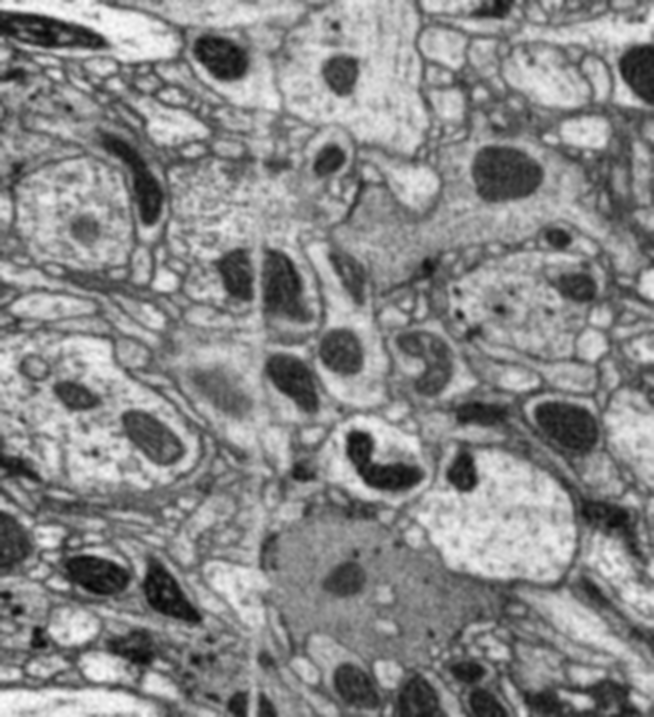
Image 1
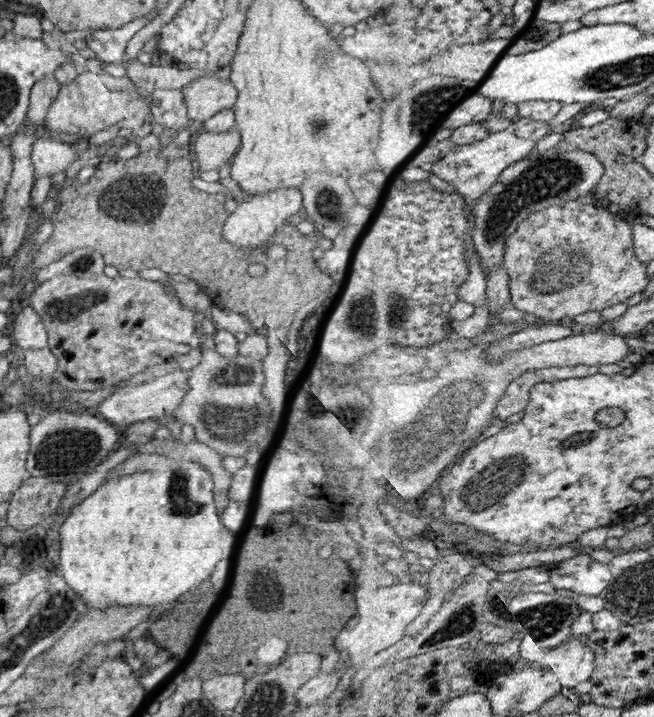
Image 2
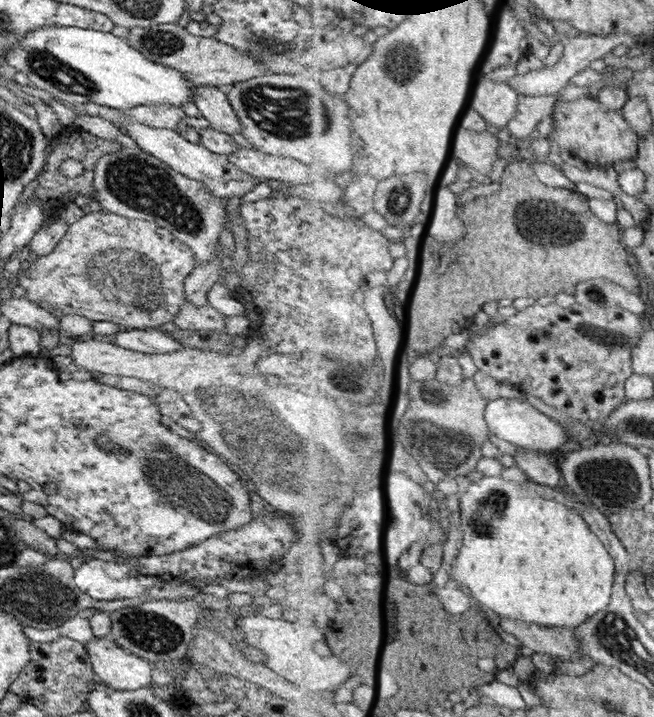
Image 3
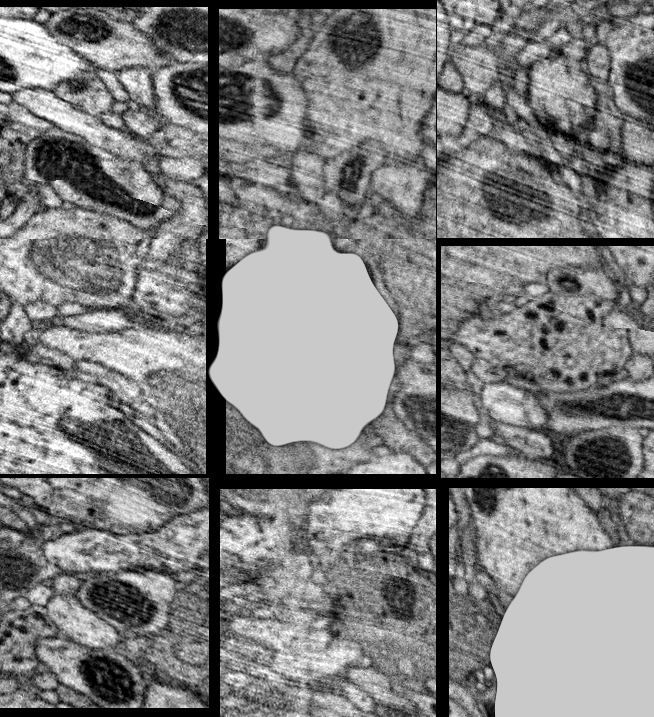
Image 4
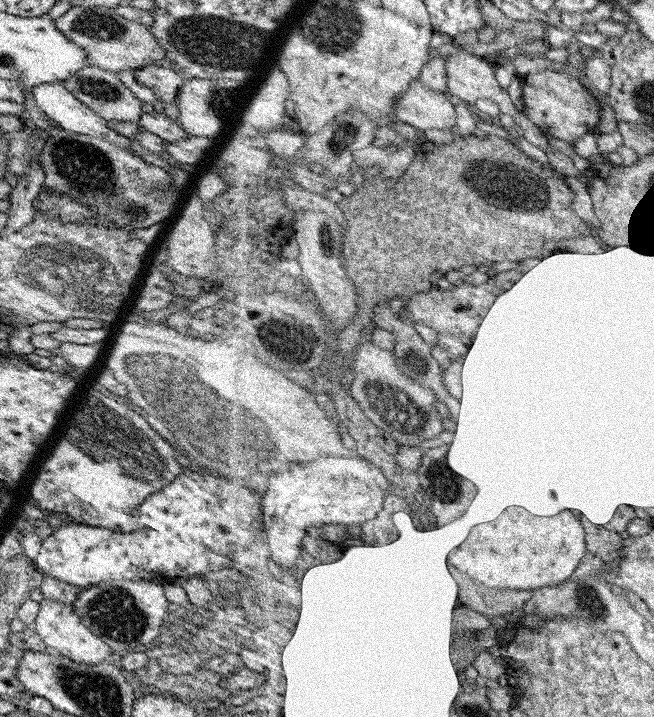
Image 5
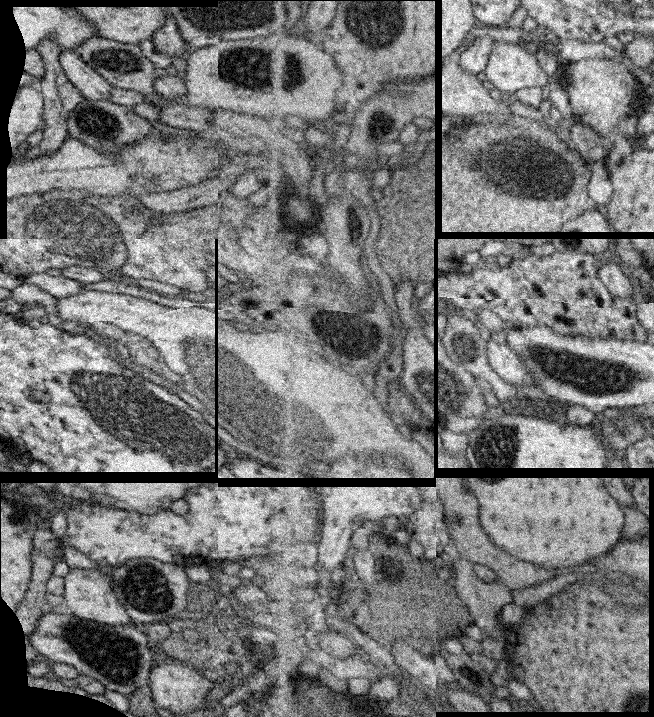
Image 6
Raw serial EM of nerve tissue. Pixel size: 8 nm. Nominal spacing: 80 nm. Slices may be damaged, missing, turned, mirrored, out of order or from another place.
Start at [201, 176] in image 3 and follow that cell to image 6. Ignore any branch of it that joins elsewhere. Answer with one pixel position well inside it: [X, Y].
[88, 82]

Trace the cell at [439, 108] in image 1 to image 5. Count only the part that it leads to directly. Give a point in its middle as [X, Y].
[420, 107]

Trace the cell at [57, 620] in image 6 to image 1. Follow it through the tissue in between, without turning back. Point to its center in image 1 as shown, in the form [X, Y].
[99, 667]

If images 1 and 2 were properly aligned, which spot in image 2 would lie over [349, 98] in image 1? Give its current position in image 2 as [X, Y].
[313, 151]

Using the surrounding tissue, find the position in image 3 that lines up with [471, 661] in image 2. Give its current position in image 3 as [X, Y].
[198, 691]

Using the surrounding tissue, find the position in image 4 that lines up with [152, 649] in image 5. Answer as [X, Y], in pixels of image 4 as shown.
[163, 635]

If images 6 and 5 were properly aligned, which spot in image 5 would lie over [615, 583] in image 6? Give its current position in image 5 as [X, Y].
[586, 596]

